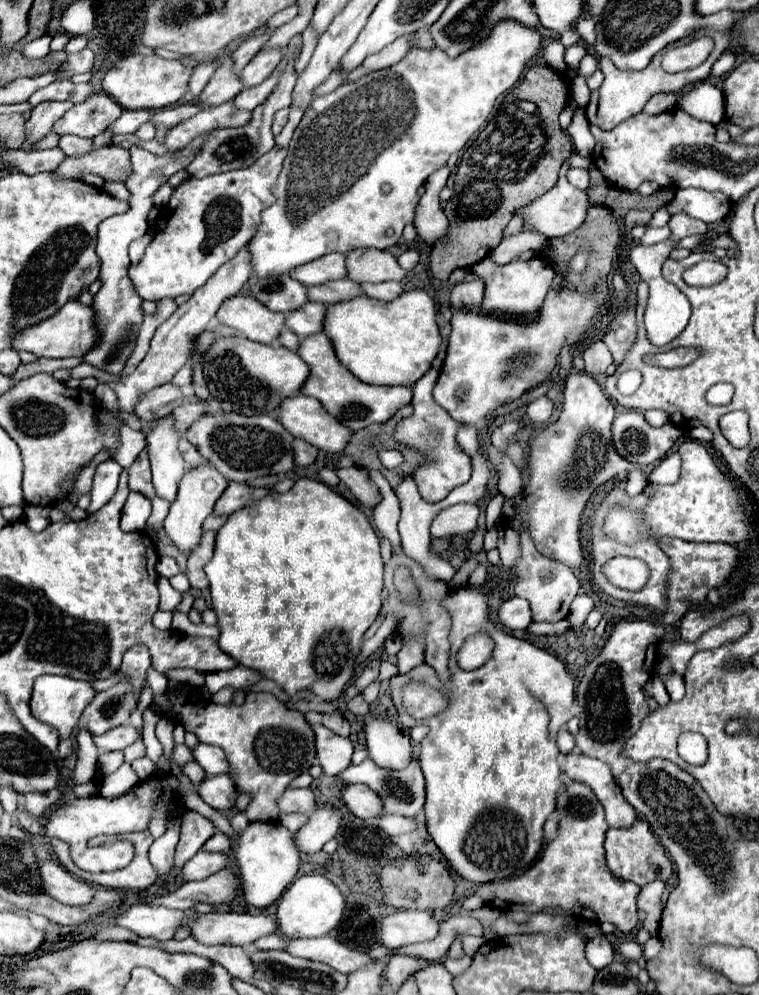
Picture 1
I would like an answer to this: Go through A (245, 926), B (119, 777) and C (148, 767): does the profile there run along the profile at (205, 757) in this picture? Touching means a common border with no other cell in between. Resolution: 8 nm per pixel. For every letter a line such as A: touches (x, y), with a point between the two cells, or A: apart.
A: apart
B: apart
C: apart

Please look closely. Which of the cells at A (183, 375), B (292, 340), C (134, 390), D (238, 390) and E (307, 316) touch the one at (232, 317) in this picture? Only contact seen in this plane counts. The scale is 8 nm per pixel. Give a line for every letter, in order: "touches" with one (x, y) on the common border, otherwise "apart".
A: apart
B: touches (279, 335)
C: touches (224, 301)
D: touches (256, 341)
E: touches (285, 321)

